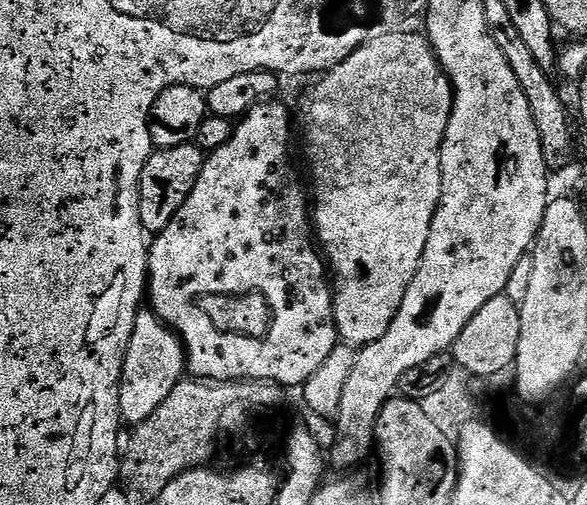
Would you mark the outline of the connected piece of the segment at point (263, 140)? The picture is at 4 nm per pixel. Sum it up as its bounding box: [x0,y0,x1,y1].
[145,99,341,387]

